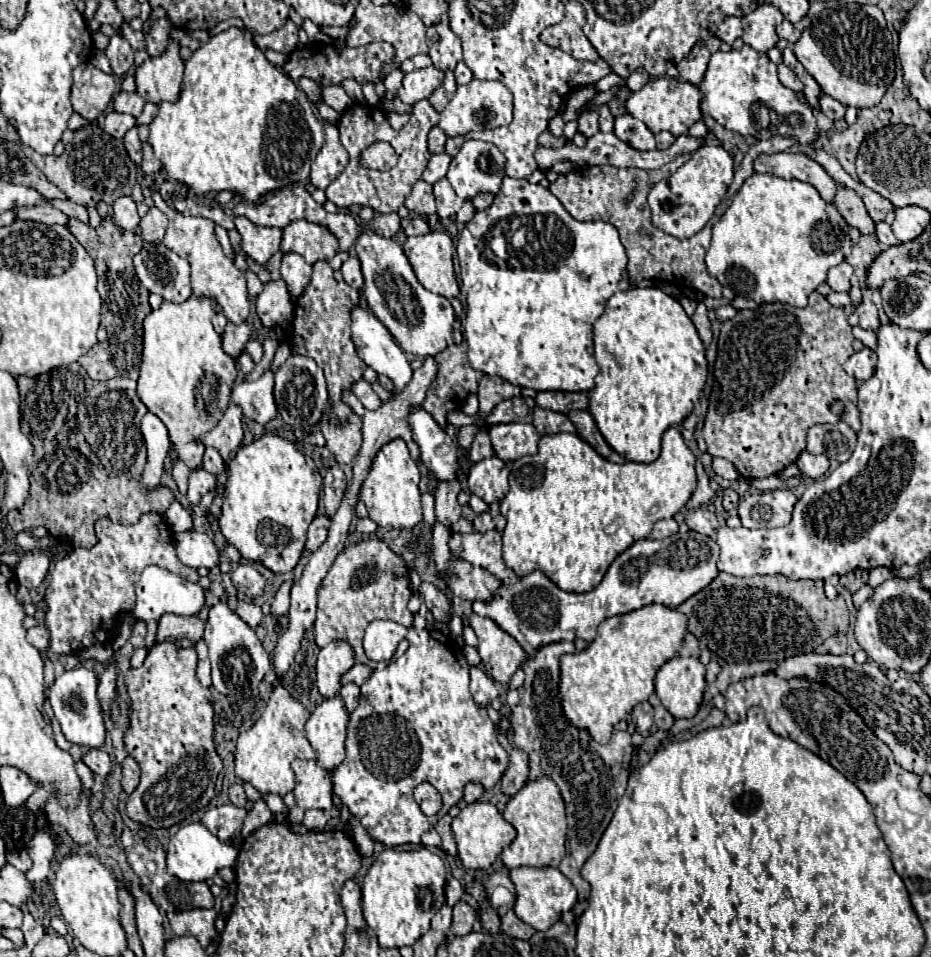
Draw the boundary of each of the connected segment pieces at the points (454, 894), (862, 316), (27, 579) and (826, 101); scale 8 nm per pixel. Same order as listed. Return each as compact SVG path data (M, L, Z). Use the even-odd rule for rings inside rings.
M449 878L449 882L447 882L447 888L445 888L445 894L447 894L447 904L449 906L455 906L457 902L459 902L459 898L463 896L463 886L461 886L461 882L459 880L455 880L455 878Z
M863 294L863 302L855 308L857 316L859 316L859 326L861 328L871 328L871 330L877 330L879 328L879 316L877 316L877 308L875 304L871 302L871 294Z
M33 550L33 552L23 554L19 564L15 566L15 574L17 574L19 584L31 590L31 588L37 588L45 580L47 568L49 568L49 558L43 552Z
M821 94L821 96L819 96L819 110L821 110L827 118L831 118L831 120L843 118L843 114L845 114L845 106L843 106L841 102L837 102L835 98L827 96L827 94Z

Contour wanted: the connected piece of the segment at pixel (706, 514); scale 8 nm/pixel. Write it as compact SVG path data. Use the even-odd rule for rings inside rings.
M697 508L697 510L689 512L687 518L685 518L685 524L691 530L695 530L699 534L705 534L705 536L711 536L711 538L717 536L717 528L719 528L717 516L713 512L709 512L707 508Z

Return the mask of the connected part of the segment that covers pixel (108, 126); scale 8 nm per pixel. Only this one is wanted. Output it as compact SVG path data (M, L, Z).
M109 112L103 120L103 130L111 134L113 138L123 138L129 128L133 128L137 122L131 114L119 114L119 112Z

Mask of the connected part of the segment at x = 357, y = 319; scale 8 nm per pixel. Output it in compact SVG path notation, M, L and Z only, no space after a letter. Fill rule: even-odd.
M363 304L353 306L353 308L349 310L349 316L351 316L351 334L353 334L353 342L355 342L355 348L357 348L359 358L361 358L367 366L371 366L377 374L389 376L389 378L393 380L397 392L403 390L405 384L411 380L413 370L411 370L409 362L407 362L405 354L401 352L399 344L393 340L391 332L387 330L387 326L385 326L383 322L379 322Z

